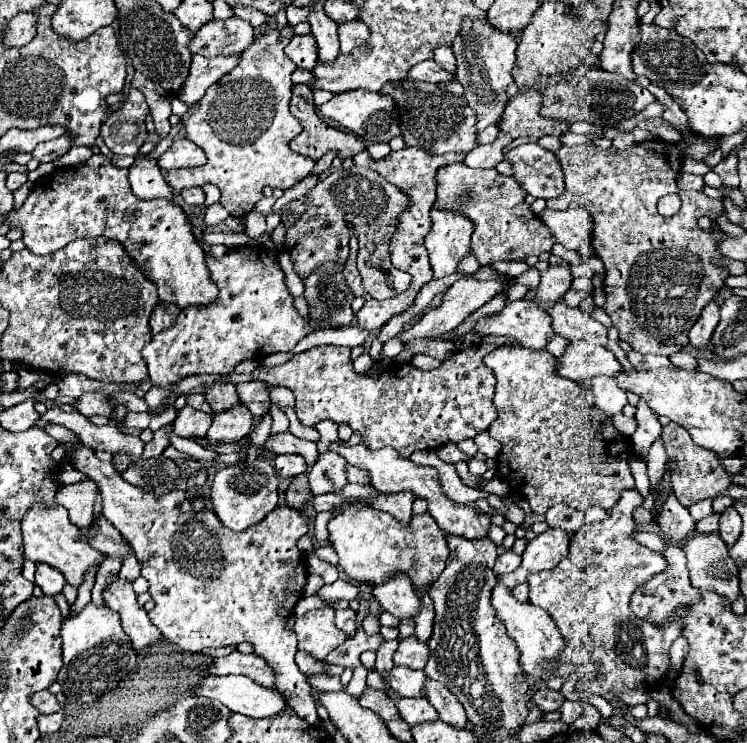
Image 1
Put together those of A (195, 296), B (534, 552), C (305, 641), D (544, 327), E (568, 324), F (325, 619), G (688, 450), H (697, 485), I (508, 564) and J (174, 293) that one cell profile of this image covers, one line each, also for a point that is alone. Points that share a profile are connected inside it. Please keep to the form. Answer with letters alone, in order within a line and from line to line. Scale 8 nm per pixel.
A J
B
C F
D
E
G H
I

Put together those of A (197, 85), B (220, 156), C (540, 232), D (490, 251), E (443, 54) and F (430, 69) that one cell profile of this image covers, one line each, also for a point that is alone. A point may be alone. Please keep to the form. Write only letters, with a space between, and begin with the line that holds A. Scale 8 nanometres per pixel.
A
B
C D
E
F

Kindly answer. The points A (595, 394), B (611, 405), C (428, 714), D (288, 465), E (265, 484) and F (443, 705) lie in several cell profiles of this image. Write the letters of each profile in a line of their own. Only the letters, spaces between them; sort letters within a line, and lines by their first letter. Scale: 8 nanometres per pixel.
A B
C
D
E
F

